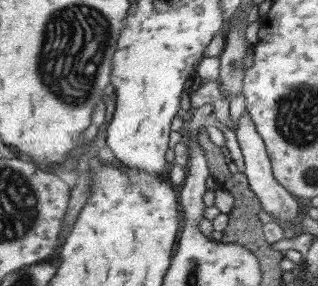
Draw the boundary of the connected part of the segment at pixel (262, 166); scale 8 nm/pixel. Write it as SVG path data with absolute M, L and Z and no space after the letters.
M248 110L244 116L239 119L239 123L236 124L238 129L235 132L239 143L239 146L243 154L243 164L245 164L245 172L243 178L248 181L250 185L250 191L255 194L257 200L260 201L262 210L275 216L276 220L282 220L282 222L294 223L297 214L299 214L299 204L297 200L293 198L293 195L277 182L277 179L272 173L272 166L264 145L263 139L257 134L255 125L249 117Z

